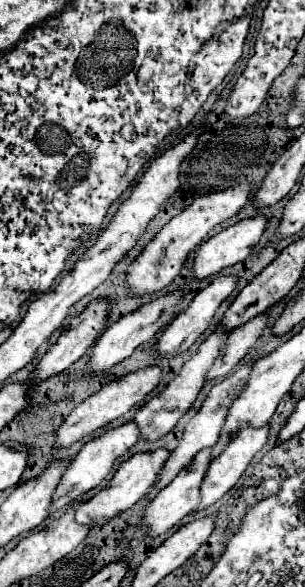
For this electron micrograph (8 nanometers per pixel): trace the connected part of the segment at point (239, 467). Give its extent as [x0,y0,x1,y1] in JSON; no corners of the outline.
[194,425,268,511]

